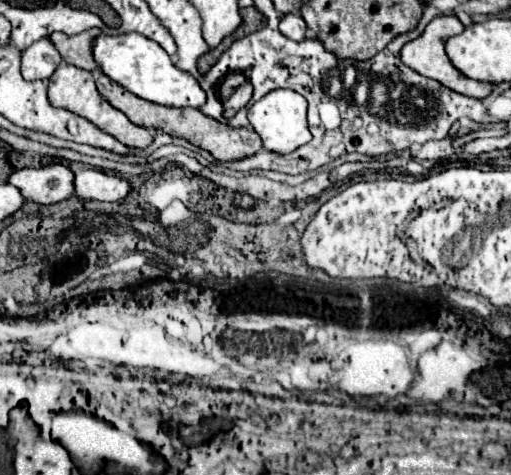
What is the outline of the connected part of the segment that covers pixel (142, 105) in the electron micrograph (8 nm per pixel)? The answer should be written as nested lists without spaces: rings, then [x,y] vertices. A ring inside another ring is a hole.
[[[103,75],[97,77],[97,91],[115,109],[125,113],[131,123],[135,123],[139,127],[145,127],[145,129],[163,129],[171,137],[187,139],[195,147],[201,147],[201,149],[209,151],[217,161],[245,159],[245,157],[255,155],[263,147],[259,135],[251,127],[247,127],[247,129],[233,129],[229,125],[223,125],[223,123],[203,115],[199,109],[193,109],[193,107],[179,107],[177,109],[177,107],[165,107],[165,105],[155,105],[151,101],[143,101],[143,99],[135,97],[133,93],[127,93],[121,85],[115,85],[109,77],[103,77]]]

